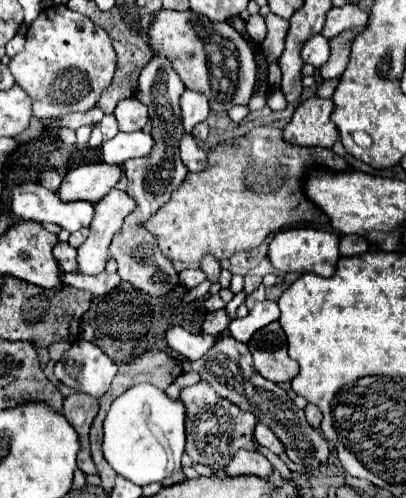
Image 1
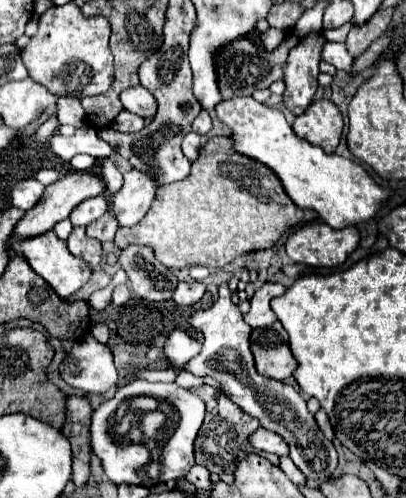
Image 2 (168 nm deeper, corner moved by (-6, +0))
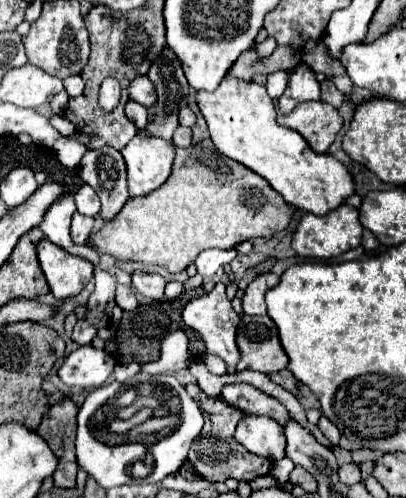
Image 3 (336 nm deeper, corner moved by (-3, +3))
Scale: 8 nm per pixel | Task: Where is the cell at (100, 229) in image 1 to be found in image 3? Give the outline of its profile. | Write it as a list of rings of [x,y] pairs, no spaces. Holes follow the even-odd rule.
[[[139,134],[121,154],[127,164],[129,198],[141,198],[165,184],[171,174],[175,148],[159,138]]]

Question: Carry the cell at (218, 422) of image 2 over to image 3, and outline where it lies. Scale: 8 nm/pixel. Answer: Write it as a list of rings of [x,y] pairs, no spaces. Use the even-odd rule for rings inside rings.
[[[195,386],[193,392],[195,392],[195,400],[199,402],[201,410],[203,410],[203,416],[205,416],[205,426],[201,430],[201,436],[197,436],[193,440],[191,450],[189,450],[189,462],[193,464],[193,468],[201,476],[205,476],[209,480],[215,480],[215,482],[225,482],[227,478],[251,482],[257,476],[267,476],[271,472],[273,462],[247,452],[233,438],[235,426],[243,418],[243,412],[239,408],[235,408],[235,406],[229,406],[221,396],[207,396],[199,386]]]

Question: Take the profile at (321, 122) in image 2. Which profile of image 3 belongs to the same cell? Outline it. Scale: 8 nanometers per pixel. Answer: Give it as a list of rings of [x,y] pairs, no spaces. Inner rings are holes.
[[[303,102],[291,114],[277,116],[277,122],[299,132],[315,152],[327,152],[343,126],[339,112],[325,102]]]

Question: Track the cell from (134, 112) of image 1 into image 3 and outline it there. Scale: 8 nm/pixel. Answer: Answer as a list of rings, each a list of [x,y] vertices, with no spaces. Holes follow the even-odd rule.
[[[137,76],[137,78],[129,84],[127,92],[129,92],[129,98],[131,98],[133,102],[143,104],[143,106],[147,106],[147,108],[157,102],[155,86],[151,84],[151,80],[149,80],[147,76]]]

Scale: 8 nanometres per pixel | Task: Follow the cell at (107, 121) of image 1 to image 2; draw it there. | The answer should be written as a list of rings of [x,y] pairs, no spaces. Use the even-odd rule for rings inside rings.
[[[122,111],[114,123],[114,129],[124,133],[134,133],[134,131],[140,131],[142,127],[144,127],[144,119],[140,115],[132,115],[130,111]]]

